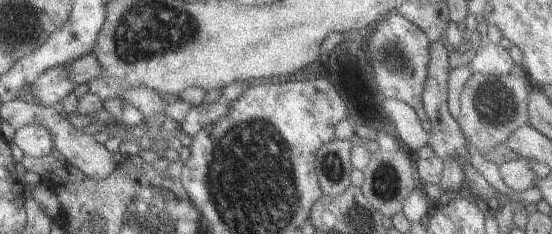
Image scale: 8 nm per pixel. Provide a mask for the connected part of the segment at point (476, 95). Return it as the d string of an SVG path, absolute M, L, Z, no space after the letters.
M522 70L501 76L479 72L471 75L461 90L460 113L456 121L463 136L479 154L485 157L487 152L507 140L517 128L528 124L527 105L532 88L529 78Z

